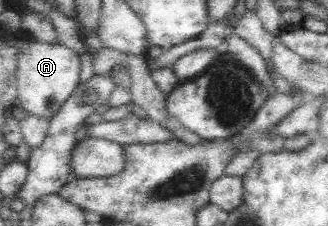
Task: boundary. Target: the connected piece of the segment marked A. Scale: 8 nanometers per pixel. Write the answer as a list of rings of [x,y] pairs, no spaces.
[[[27,36],[17,55],[17,98],[28,114],[51,119],[79,85],[80,61],[72,48]]]

